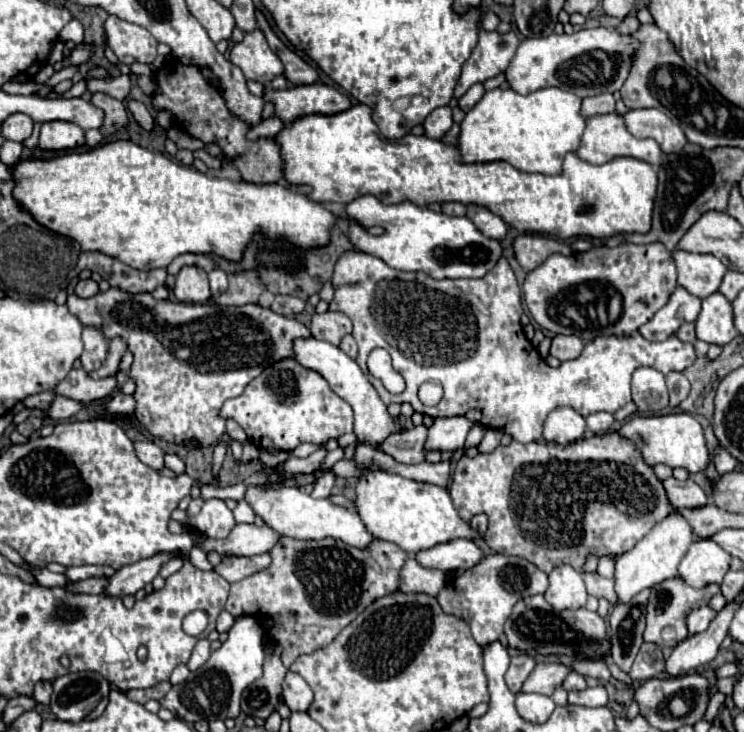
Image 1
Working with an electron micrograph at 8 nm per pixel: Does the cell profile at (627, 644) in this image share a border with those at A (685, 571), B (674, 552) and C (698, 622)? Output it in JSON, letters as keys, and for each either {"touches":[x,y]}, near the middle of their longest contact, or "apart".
{"A":"apart","B":{"touches":[633,596]},"C":"apart"}

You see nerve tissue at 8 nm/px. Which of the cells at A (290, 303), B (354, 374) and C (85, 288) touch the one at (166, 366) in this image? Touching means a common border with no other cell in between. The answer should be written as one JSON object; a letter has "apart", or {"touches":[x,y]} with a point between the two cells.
{"A":{"touches":[279,313]},"B":{"touches":[293,344]},"C":{"touches":[86,297]}}

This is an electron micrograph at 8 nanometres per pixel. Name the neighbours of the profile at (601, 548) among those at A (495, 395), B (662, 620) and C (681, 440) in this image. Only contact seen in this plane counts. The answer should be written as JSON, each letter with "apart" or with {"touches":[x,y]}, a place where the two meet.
{"A":{"touches":[527,442]},"B":"apart","C":{"touches":[634,446]}}

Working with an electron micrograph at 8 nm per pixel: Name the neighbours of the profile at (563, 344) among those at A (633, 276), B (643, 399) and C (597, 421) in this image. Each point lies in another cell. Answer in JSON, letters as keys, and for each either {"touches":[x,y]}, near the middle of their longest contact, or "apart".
{"A":{"touches":[570,334]},"B":"apart","C":"apart"}

